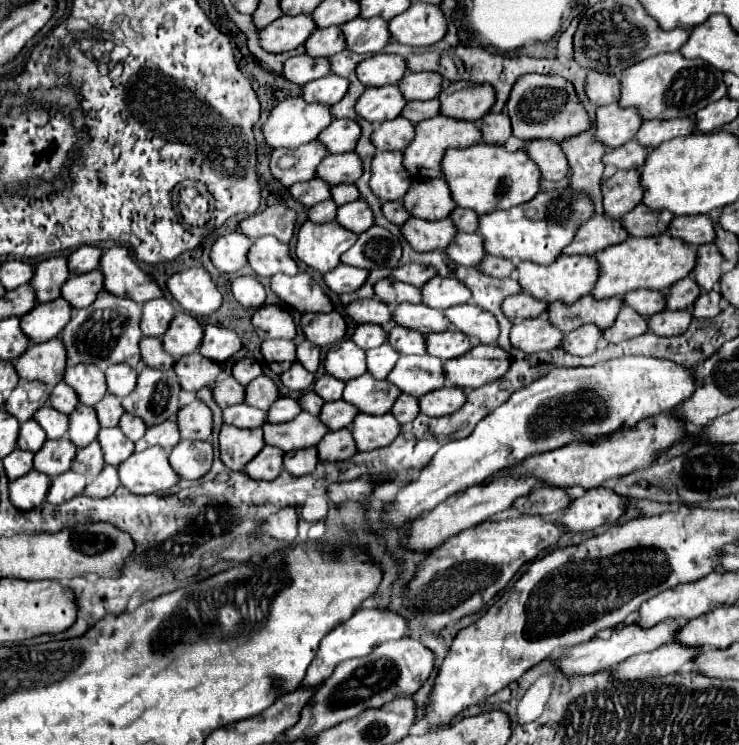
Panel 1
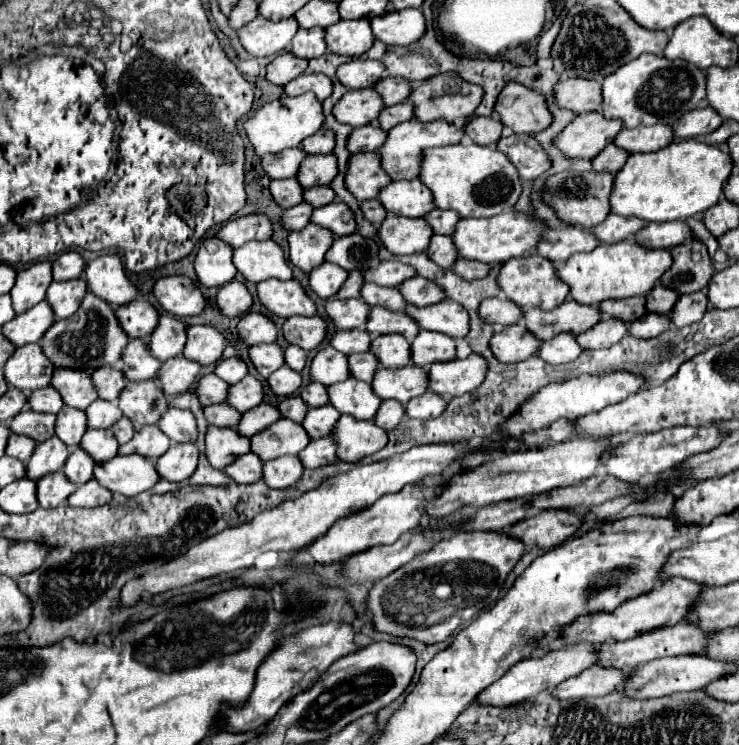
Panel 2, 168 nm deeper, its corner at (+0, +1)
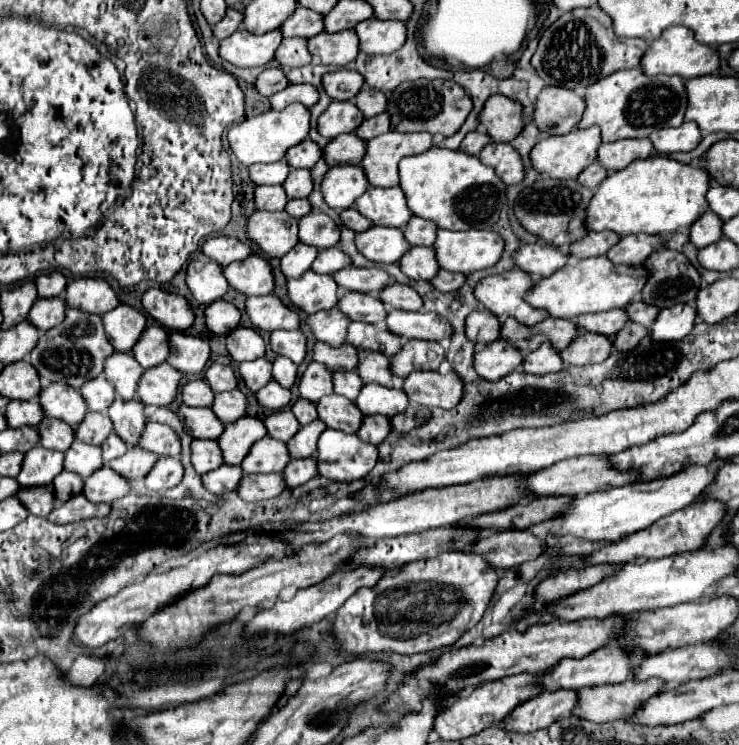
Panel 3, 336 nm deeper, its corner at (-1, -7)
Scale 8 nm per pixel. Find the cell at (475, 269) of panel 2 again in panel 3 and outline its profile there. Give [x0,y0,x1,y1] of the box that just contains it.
[431,270,465,292]

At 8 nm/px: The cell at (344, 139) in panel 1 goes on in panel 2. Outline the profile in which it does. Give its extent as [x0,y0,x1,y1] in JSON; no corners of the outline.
[300,128,334,154]

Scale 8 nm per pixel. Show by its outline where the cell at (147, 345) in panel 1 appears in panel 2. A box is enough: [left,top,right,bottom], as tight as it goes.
[122,338,162,382]

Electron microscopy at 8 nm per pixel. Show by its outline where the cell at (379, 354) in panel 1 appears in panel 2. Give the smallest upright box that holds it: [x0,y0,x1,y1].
[348,352,378,384]

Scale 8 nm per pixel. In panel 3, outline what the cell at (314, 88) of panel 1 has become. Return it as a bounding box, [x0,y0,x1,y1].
[269,84,319,110]

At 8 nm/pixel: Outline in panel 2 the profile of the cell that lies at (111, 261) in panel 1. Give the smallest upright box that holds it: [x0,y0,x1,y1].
[84,254,138,304]

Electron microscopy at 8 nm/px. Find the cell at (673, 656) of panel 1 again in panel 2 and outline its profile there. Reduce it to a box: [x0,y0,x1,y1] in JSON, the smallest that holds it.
[552,666,626,700]

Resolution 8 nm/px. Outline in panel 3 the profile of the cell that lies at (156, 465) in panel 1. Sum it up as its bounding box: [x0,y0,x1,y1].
[83,466,129,504]

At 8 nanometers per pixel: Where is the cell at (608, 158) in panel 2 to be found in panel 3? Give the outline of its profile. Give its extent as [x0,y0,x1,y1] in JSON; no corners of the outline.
[579,162,607,188]

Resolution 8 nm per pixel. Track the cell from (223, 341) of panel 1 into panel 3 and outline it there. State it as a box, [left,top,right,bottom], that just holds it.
[169,332,211,374]

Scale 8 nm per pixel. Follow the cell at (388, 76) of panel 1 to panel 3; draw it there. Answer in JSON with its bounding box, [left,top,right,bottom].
[323,70,365,100]

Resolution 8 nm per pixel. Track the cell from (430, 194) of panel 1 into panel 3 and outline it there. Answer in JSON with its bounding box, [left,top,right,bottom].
[355,186,413,228]

